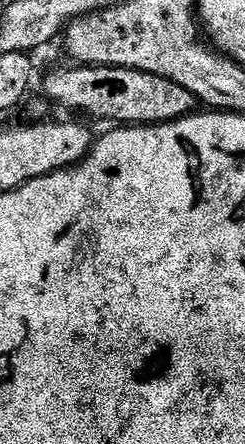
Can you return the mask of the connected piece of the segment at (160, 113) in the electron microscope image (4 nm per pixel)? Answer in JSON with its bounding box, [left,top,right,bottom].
[44,66,198,124]

